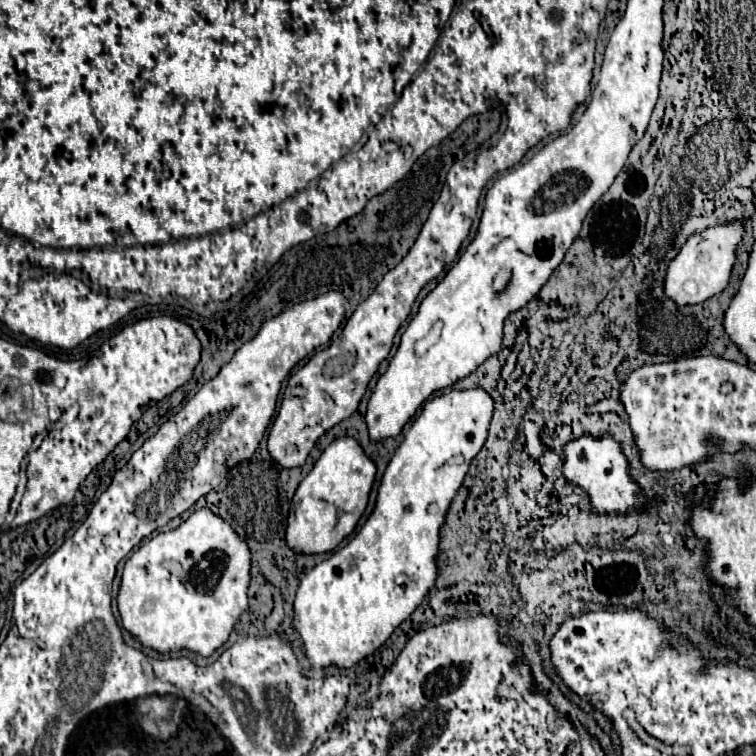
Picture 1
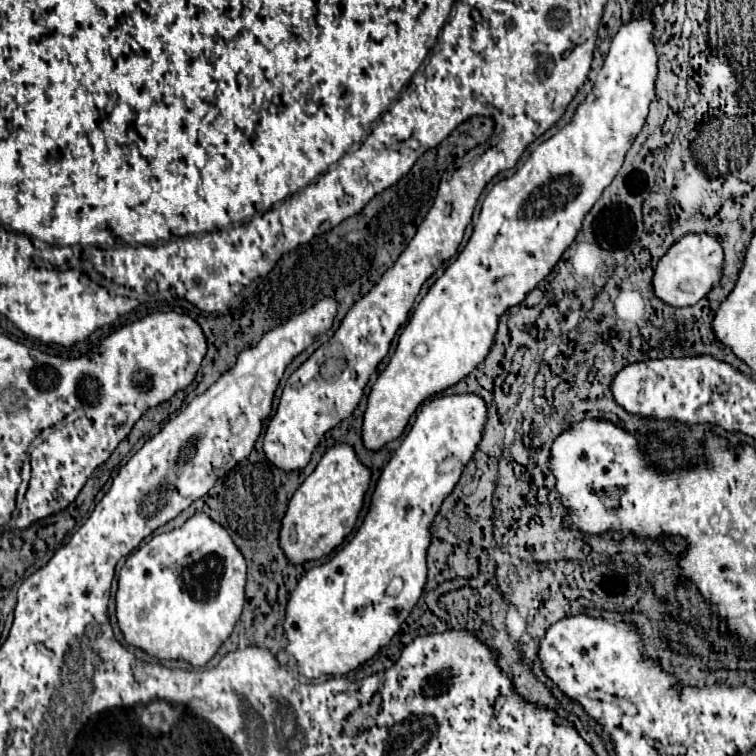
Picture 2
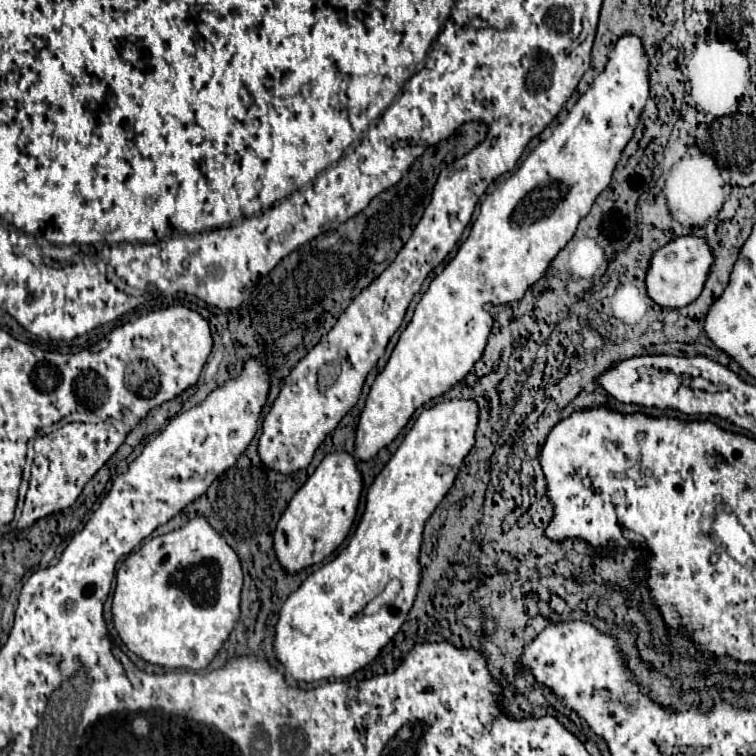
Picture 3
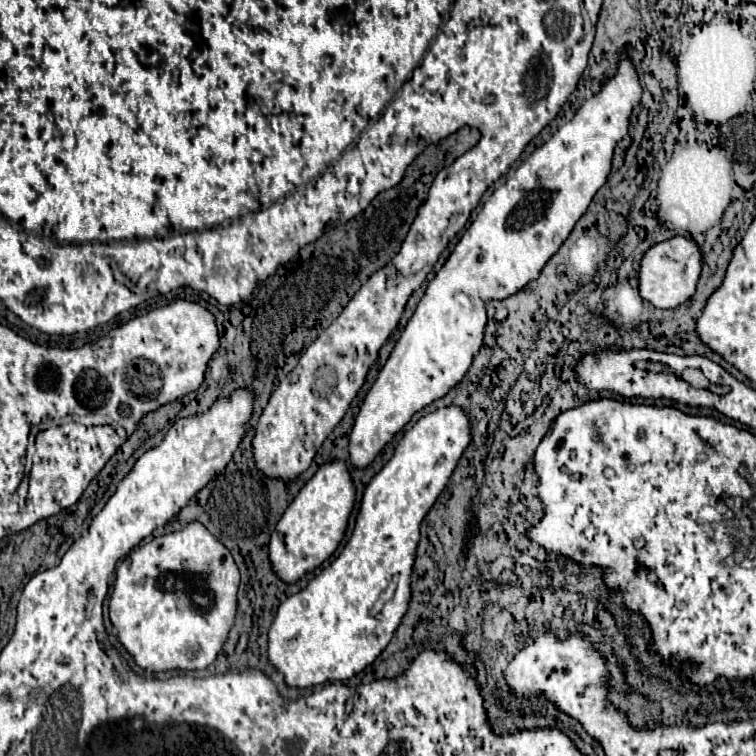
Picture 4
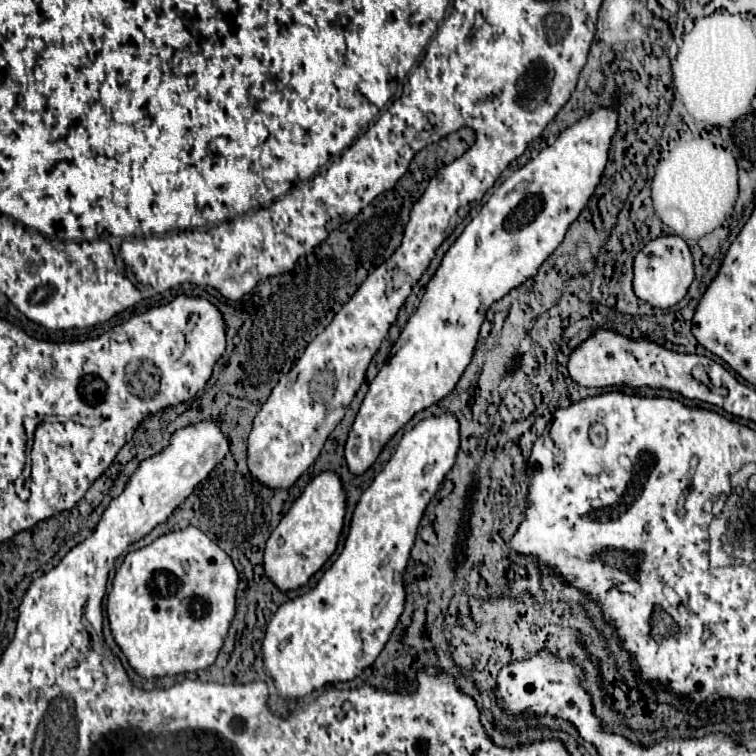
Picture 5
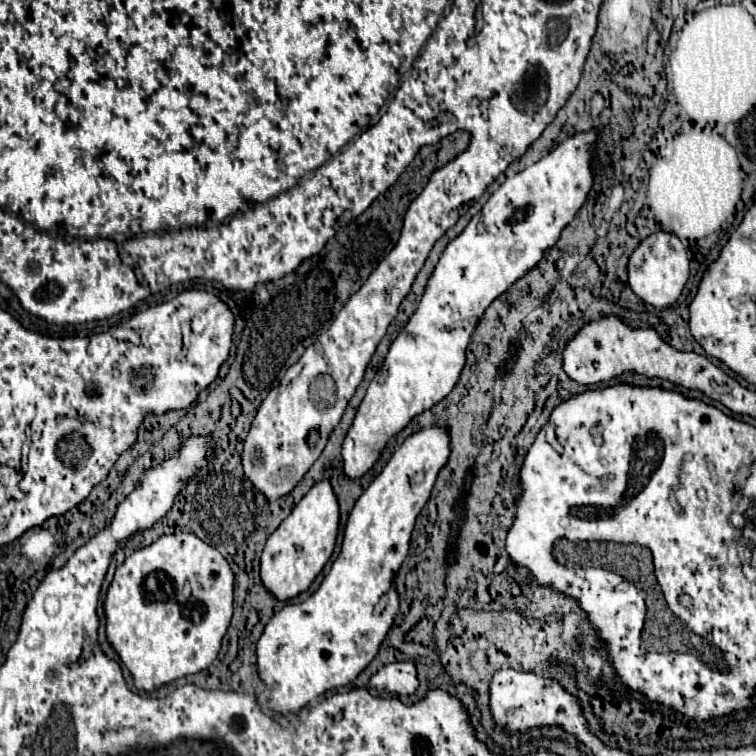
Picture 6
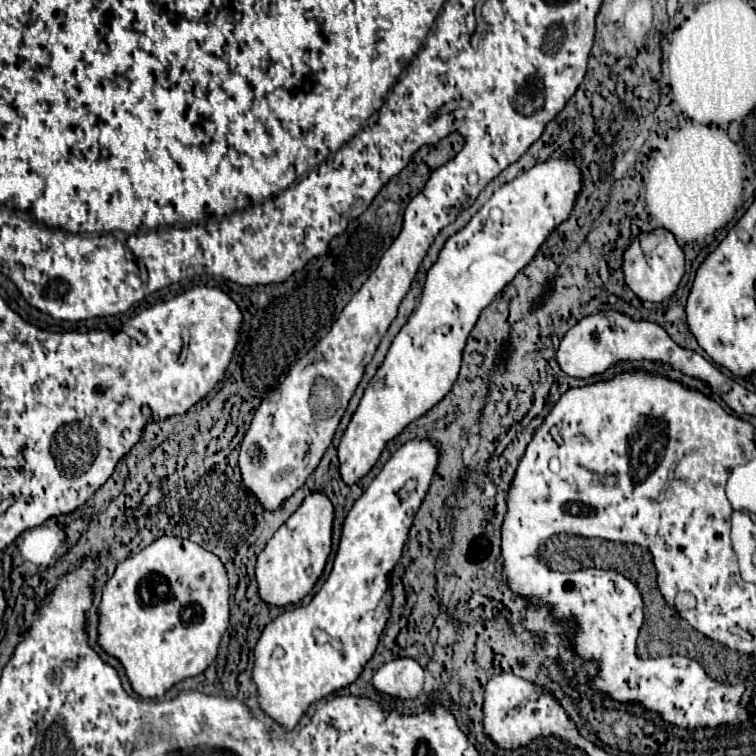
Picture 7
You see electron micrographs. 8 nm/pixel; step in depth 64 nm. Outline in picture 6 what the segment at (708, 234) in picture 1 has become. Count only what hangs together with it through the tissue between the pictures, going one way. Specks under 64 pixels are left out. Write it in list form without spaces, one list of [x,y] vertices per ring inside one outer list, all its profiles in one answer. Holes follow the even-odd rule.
[[[654,232],[646,240],[642,240],[636,250],[628,258],[628,284],[636,296],[640,296],[646,304],[664,308],[678,300],[682,288],[688,280],[688,256],[682,242],[670,232]]]

